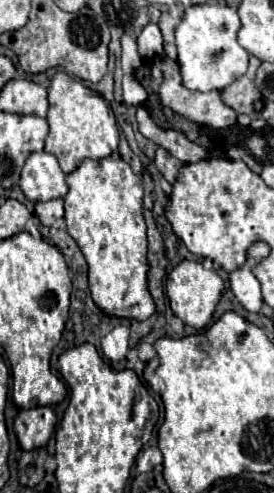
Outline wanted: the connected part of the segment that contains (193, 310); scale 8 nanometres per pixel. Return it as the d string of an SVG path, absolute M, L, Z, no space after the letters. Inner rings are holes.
M183 260L179 266L175 266L167 278L167 298L169 298L169 306L175 312L177 318L181 318L187 326L195 328L195 330L203 330L215 312L215 306L221 298L223 292L223 280L217 272L213 270L205 270L199 262L189 262Z

